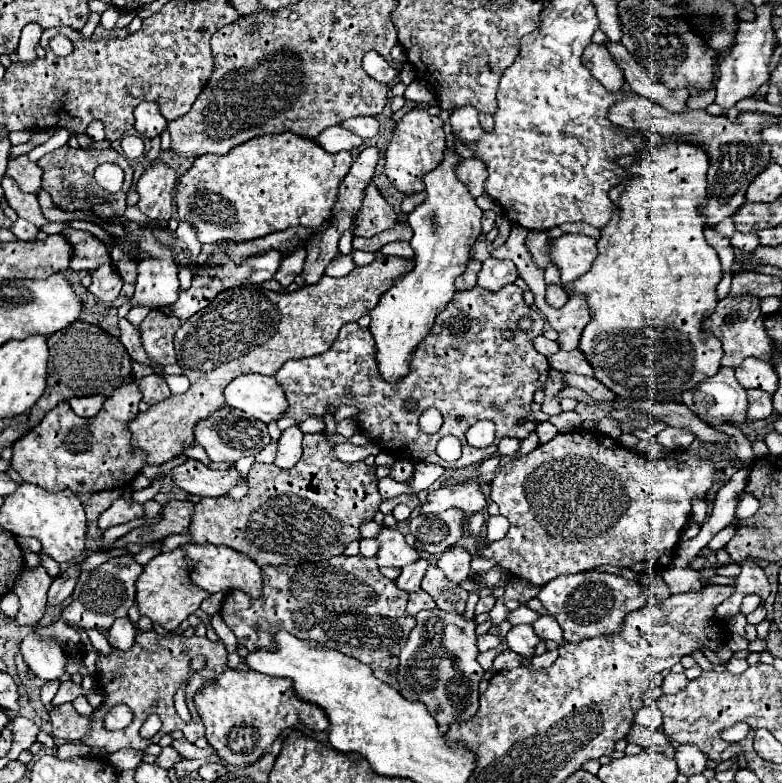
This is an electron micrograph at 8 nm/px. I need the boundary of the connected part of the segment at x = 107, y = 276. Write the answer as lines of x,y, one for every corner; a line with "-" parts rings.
100,266
92,272
92,284
88,290
102,302
114,302
120,296
122,284
122,278
112,266

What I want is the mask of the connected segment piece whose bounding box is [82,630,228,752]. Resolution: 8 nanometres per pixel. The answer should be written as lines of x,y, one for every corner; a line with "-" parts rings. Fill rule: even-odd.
154,630
150,632
140,632
136,636
136,642
134,646
128,650
128,652
120,652
120,650
112,650
110,656
102,656
98,658
96,662
96,668
100,670
98,674
98,686
108,694
106,702
100,704
94,714
92,714
92,720
94,720
94,728
88,736
82,738
84,744
88,746
100,746
100,748
106,748
108,752
116,752
120,748
134,748
134,750
144,750
146,746
158,742
164,734
172,732
172,730
182,730
184,732
184,738
188,742
196,742
198,738
204,736
204,724
200,720
200,714
194,706
194,696
196,692
206,684
210,682
216,674
224,672
228,666
226,666
226,658
228,658
228,652
224,648
222,642
210,642
208,638
198,638
198,636
176,636
176,634
158,634
-
194,656
204,656
206,658
206,666
198,672
192,672
190,670
190,662
-
180,686
186,686
186,704
192,712
192,722
190,724
184,724
180,720
180,716
176,714
174,710
174,694
-
116,704
126,704
132,714
134,714
134,720
122,728
122,730
106,730
104,728
104,716
116,706
-
150,714
158,714
160,720
162,720
162,728
158,734
154,734
152,738
142,738
140,736
140,728
144,724
144,720
150,716

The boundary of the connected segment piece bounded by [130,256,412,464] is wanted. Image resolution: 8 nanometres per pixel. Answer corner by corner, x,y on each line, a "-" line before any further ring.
382,256
382,258
376,258
372,264
356,266
350,274
342,278
332,278
324,274
316,284
298,288
294,292
272,292
256,284
226,288
212,300
212,304
208,304
208,308
190,316
176,330
176,336
174,336
176,358
178,358
178,366
182,368
182,374
190,380
190,388
184,394
172,394
170,398
138,414
136,420
130,422
132,444
148,452
148,464
164,464
170,458
182,454
182,448
194,442
194,424
202,418
208,418
214,410
224,406
224,388
228,386
228,382
248,372
274,376
282,368
282,364
288,360
326,352
336,340
340,326
346,322
358,320
362,314
370,312
378,304
380,296
388,290
392,280
408,272
410,268
412,268
412,262
406,258

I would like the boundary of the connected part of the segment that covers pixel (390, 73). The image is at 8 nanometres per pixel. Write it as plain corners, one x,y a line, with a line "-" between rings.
372,54
372,56
364,56
364,70
372,76
372,78
376,78
378,82
386,82
386,84
390,84
396,76
398,76
398,72
396,72
396,68
392,68
382,56
378,56
378,54

